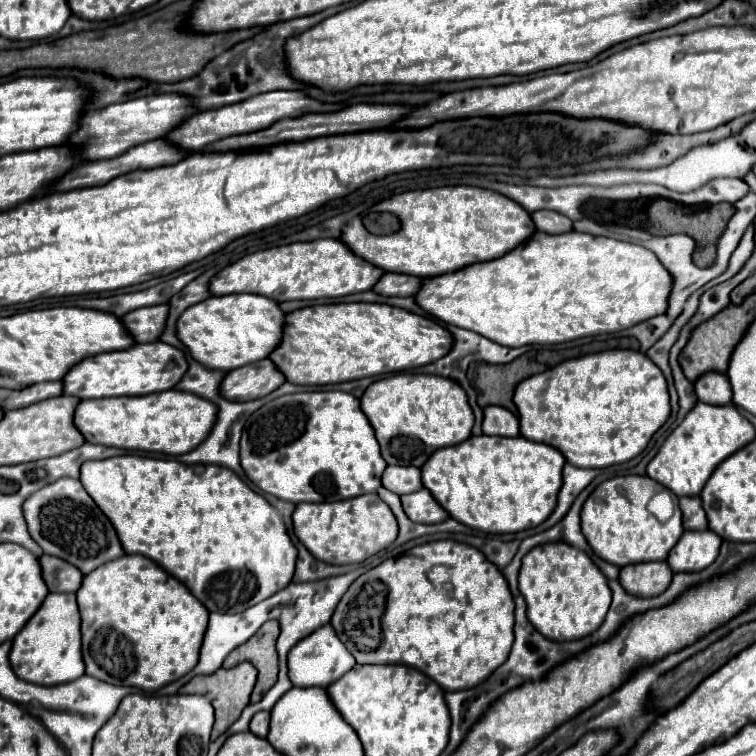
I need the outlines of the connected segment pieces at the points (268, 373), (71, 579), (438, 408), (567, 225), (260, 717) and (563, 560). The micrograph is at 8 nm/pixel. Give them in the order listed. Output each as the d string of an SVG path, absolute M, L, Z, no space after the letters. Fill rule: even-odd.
M265 358L265 360L259 360L257 364L235 368L233 372L225 374L219 386L219 392L227 400L247 402L247 400L255 400L271 394L283 382L285 378L281 376L281 372L275 368L275 364L269 358Z
M43 554L39 556L41 574L49 588L49 592L77 592L83 580L83 574L79 568L73 568L73 564L65 564L65 560L57 560L57 556Z
M401 372L375 380L361 396L361 410L375 430L381 456L387 464L397 466L421 468L437 448L461 444L473 428L465 390L457 382L433 374Z
M537 210L531 214L531 218L539 232L565 234L565 232L573 230L573 222L567 216L561 216L559 212L553 212L553 210Z
M257 712L251 720L251 732L255 736L261 736L265 738L267 732L269 732L269 712Z
M561 540L535 546L523 556L519 590L527 602L529 622L543 636L557 642L577 640L597 630L611 604L611 590L605 574L585 552Z

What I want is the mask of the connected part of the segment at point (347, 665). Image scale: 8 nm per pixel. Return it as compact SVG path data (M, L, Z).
M325 624L325 628L319 628L317 632L313 632L313 636L307 636L305 640L301 640L301 644L297 644L297 648L291 648L289 652L289 678L293 686L301 686L301 688L307 688L307 686L327 688L353 666L355 666L353 656L347 652L341 640L337 640L337 634L333 632L331 624Z

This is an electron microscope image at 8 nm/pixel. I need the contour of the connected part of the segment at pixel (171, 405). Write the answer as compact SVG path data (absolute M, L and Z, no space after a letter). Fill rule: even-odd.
M165 390L165 392L157 392L157 394L145 394L145 396L81 400L75 408L75 426L83 434L85 442L91 442L91 444L181 456L193 448L197 448L197 444L201 444L205 440L205 436L209 436L209 428L213 428L215 412L217 412L217 406L213 406L209 400L203 400L201 396L195 396L191 392L181 392L181 390Z

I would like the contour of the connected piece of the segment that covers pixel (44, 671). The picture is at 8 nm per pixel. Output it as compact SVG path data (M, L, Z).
M49 594L33 618L21 628L13 638L13 648L9 654L13 672L31 684L53 686L65 684L85 674L85 664L81 658L81 632L79 632L79 610L75 594Z

